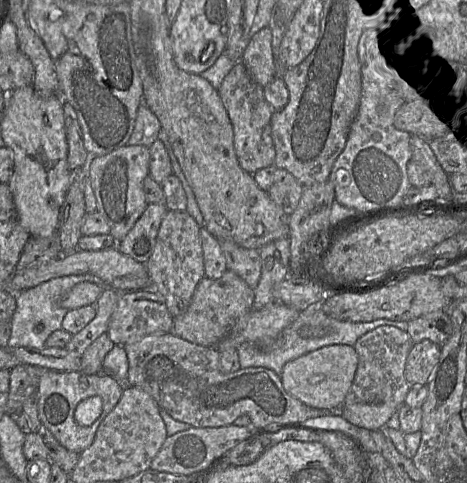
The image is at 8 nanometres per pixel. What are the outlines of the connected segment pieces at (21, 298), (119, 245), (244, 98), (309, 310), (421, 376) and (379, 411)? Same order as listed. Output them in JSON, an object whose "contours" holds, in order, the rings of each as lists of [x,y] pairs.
{"contours":[[[[72,274],[52,278],[37,286],[14,294],[16,310],[12,318],[12,331],[7,349],[16,347],[45,347],[46,340],[50,334],[56,330],[62,329],[63,319],[69,311],[60,306],[61,296],[71,290],[76,284],[86,281],[103,285],[102,280],[92,274]]],[[[164,202],[148,203],[132,229],[116,243],[116,248],[122,254],[145,264],[154,250],[159,227],[167,211]]],[[[242,61],[234,63],[217,89],[228,113],[234,133],[234,148],[240,166],[250,174],[274,164],[275,147],[271,117],[275,109],[268,103],[264,88],[252,77]]],[[[316,302],[300,311],[299,317],[288,328],[286,328],[276,342],[276,349],[272,351],[261,351],[249,343],[238,346],[237,352],[241,368],[263,367],[273,370],[280,376],[284,365],[302,355],[329,345],[344,344],[354,346],[356,341],[367,332],[379,326],[394,326],[406,331],[408,321],[395,321],[390,319],[377,319],[371,322],[349,322],[339,321],[329,317],[322,309],[323,302]]],[[[431,340],[414,343],[405,364],[405,378],[411,386],[426,385],[430,374],[436,367],[441,348]]],[[[354,403],[341,406],[341,415],[351,424],[368,430],[380,430],[397,408],[388,405]]]]}

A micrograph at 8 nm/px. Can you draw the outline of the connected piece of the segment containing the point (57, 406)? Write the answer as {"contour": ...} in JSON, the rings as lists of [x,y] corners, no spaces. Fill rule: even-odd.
{"contour":[[[44,369],[38,386],[39,418],[62,446],[81,454],[93,443],[98,427],[115,408],[122,396],[122,392],[122,384],[109,373],[88,375],[82,371]],[[92,396],[98,396],[102,399],[102,413],[91,426],[81,426],[76,422],[78,404]]]}

